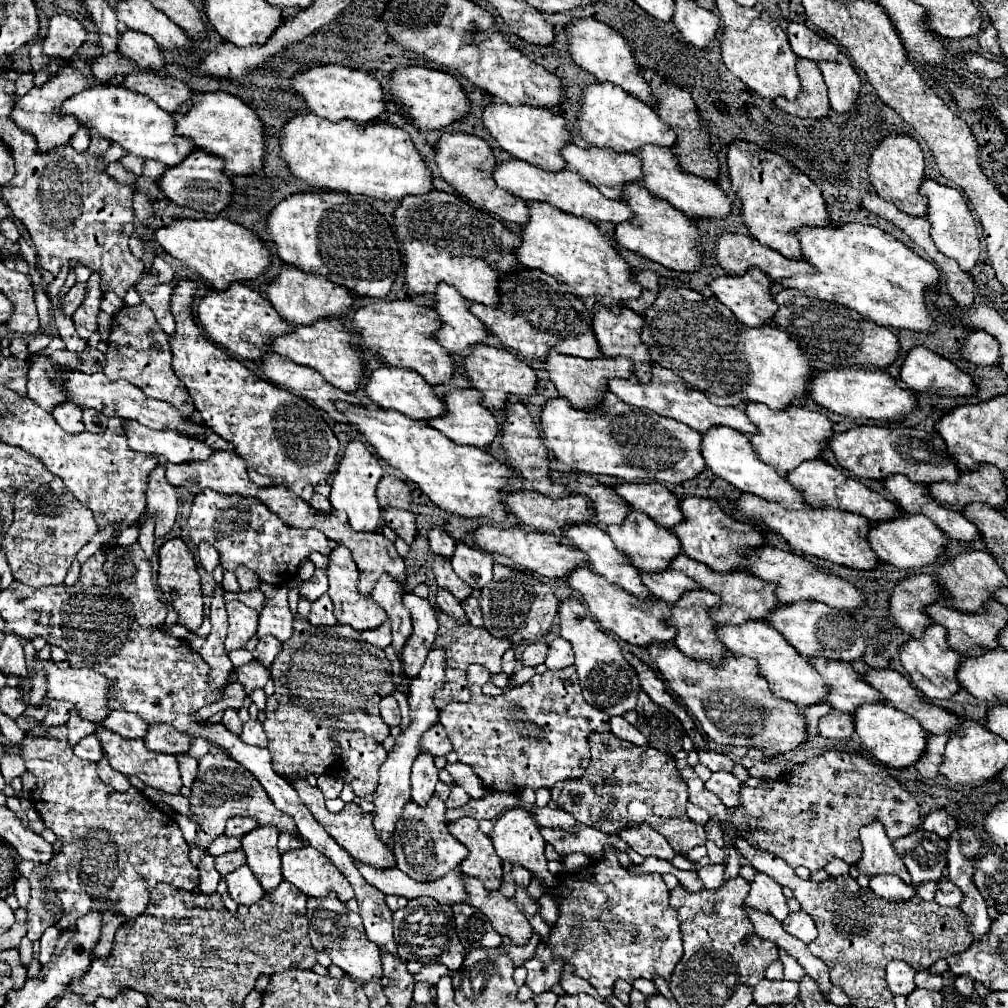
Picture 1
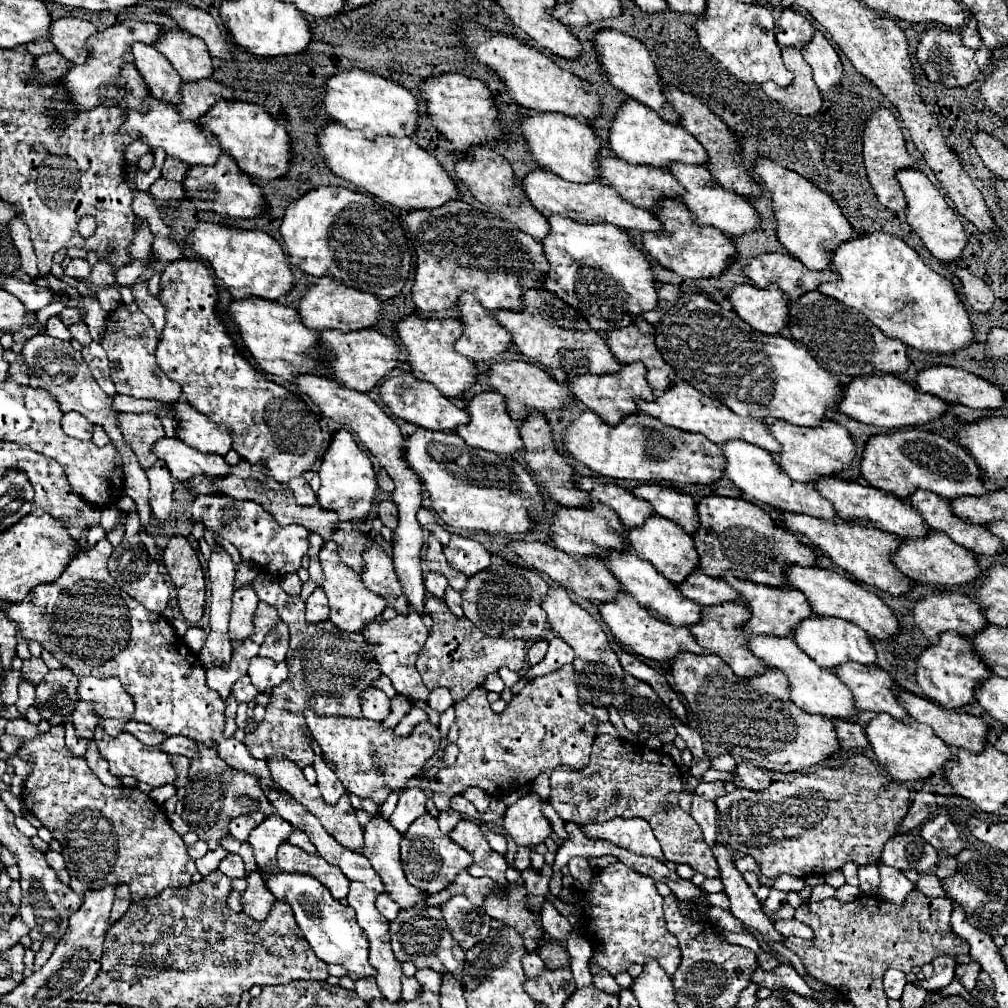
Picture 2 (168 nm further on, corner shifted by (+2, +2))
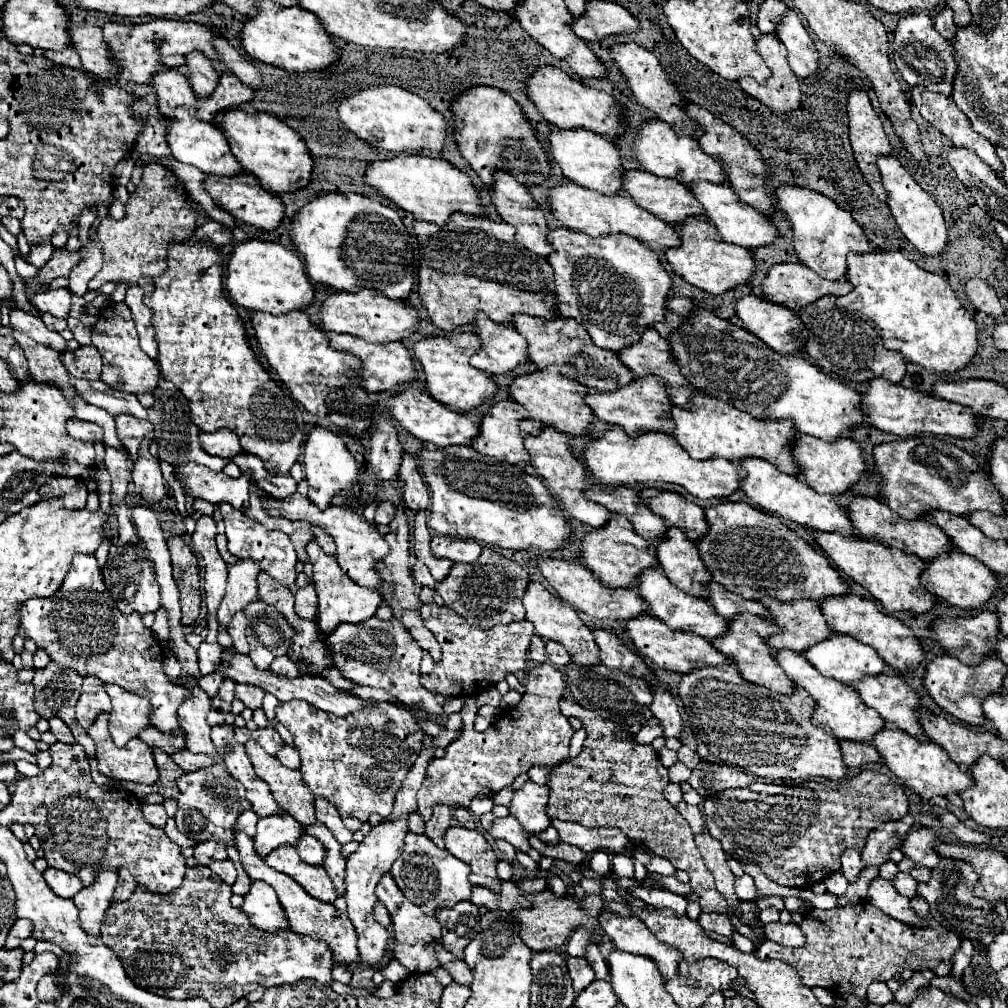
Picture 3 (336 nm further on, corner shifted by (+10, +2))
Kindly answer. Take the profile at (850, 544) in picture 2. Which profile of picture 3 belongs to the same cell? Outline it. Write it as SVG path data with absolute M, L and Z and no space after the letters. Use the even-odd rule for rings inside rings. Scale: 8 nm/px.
M814 532L814 542L830 556L834 566L860 586L864 586L876 600L884 604L888 612L910 610L914 614L926 612L936 604L934 594L930 594L920 584L920 572L924 570L924 562L916 554L904 554L902 550L884 546L878 540L862 540L858 536L840 536L834 532Z

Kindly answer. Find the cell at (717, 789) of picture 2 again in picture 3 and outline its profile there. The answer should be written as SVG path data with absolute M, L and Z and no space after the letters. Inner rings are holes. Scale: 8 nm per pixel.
M684 782L682 784L682 792L684 792L684 802L686 804L694 804L694 806L700 806L702 802L704 802L704 798L688 784L688 782Z

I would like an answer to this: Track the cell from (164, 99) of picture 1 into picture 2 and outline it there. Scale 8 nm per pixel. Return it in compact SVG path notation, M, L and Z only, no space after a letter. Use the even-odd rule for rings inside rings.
M200 80L200 82L184 82L182 84L182 104L180 114L186 120L198 120L208 112L212 104L218 100L236 100L234 92L216 80Z

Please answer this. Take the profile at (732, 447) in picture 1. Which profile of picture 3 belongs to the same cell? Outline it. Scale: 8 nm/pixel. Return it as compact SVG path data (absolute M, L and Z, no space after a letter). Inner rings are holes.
M744 458L740 460L744 476L740 480L740 490L754 502L758 504L762 510L770 512L770 514L778 514L794 524L812 528L812 530L820 530L820 532L836 532L842 536L854 536L856 530L852 528L848 514L844 508L840 508L832 496L828 494L818 494L814 492L810 486L804 486L804 482L800 482L796 476L784 474L780 472L776 466L772 466L766 460L760 458Z

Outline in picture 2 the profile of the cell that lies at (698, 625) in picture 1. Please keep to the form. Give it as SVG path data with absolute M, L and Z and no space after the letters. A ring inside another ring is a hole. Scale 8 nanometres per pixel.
M726 602L726 604L718 604L718 606L704 606L702 610L704 610L704 616L702 616L704 622L690 626L690 632L696 636L696 640L702 648L712 650L712 654L720 656L728 666L732 666L734 674L740 678L752 678L752 676L768 670L768 664L764 660L750 654L748 636L744 632L740 632L740 626L744 626L744 622L748 622L748 618L752 616L752 614L748 614L746 604Z

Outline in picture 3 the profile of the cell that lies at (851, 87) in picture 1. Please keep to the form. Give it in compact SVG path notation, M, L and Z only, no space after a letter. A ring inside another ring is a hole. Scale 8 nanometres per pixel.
M788 10L784 22L780 22L776 36L784 42L788 50L788 62L792 72L798 78L808 78L818 72L818 58L820 52L816 50L808 30L804 28L800 16L794 10Z

